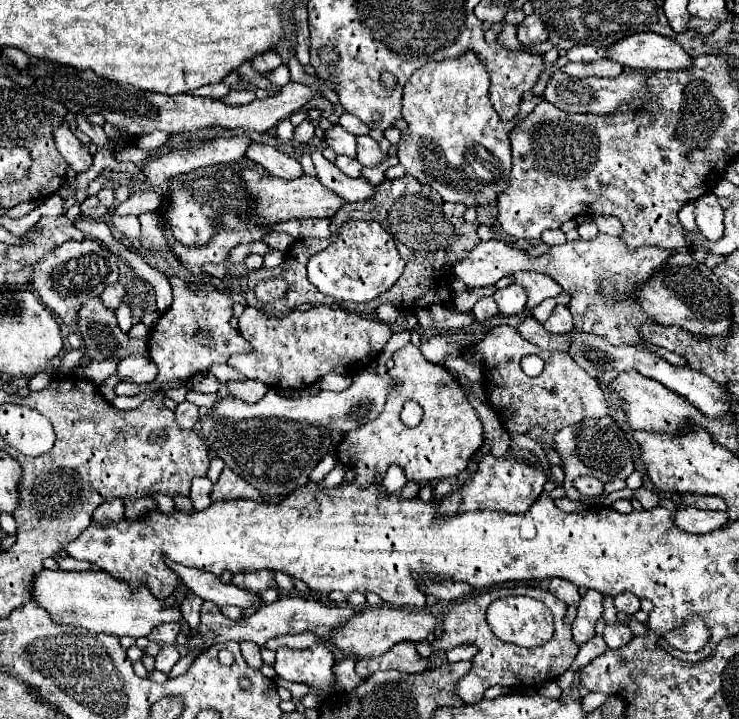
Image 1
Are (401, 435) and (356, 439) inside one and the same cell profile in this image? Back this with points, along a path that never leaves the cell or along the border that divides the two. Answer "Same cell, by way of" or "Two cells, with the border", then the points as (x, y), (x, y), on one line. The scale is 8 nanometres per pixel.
Same cell, by way of (383, 446)

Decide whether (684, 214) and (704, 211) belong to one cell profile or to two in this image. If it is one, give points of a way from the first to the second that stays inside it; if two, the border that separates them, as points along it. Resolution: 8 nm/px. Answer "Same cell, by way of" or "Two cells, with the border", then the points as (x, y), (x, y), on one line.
Two cells, with the border (693, 201), (693, 204), (695, 204), (695, 222), (697, 222), (697, 226), (699, 226), (699, 231), (703, 237), (703, 240)

